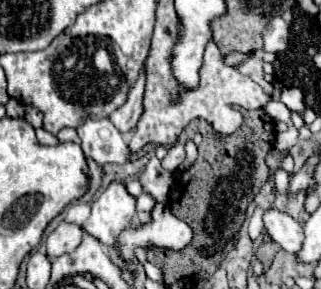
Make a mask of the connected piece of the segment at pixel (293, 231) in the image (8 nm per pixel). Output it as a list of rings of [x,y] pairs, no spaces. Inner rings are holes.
[[[268,210],[264,214],[264,226],[270,238],[288,254],[298,254],[300,246],[304,242],[304,230],[302,226],[286,212]]]

